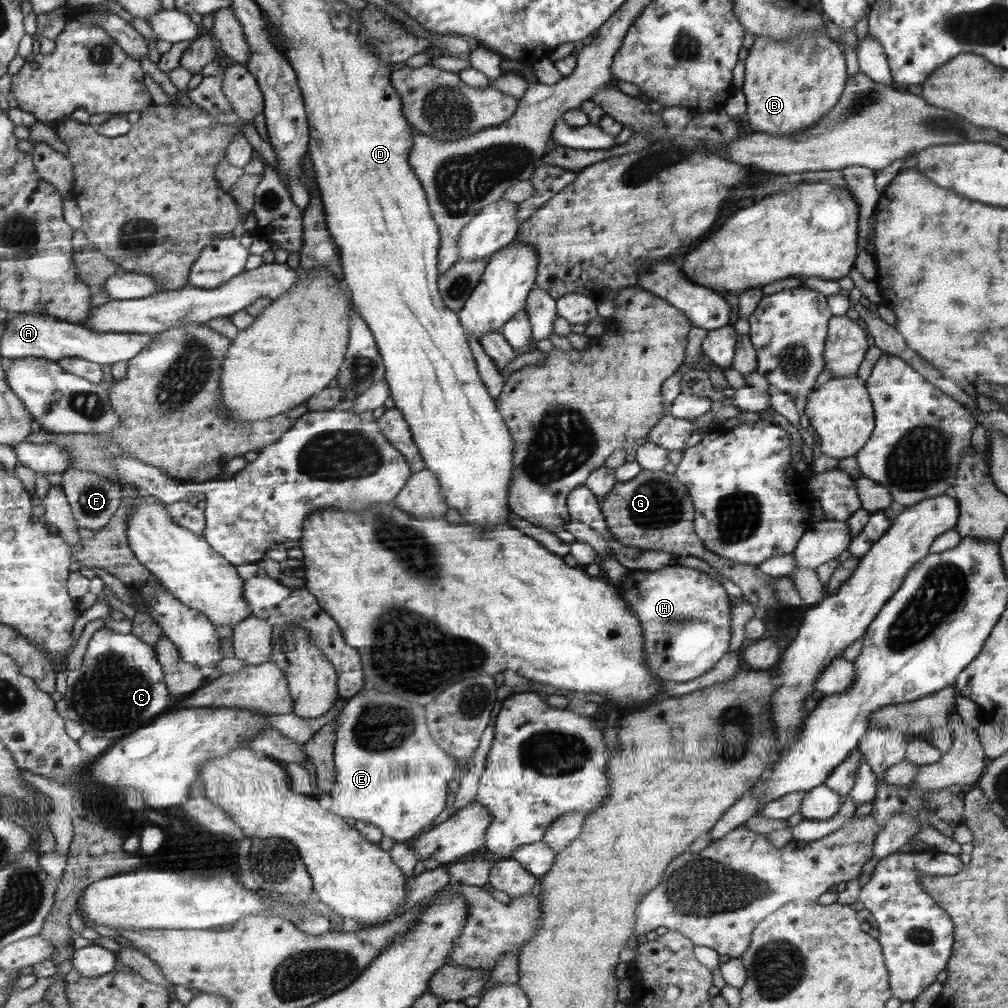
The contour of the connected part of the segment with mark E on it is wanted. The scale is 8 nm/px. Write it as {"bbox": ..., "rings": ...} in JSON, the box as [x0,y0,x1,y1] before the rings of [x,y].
{"bbox":[327,688,467,842],"rings":[[[365,688],[344,700],[334,724],[336,783],[327,804],[329,810],[376,824],[394,842],[421,836],[441,816],[449,804],[449,792],[467,772],[434,741],[425,707]]]}

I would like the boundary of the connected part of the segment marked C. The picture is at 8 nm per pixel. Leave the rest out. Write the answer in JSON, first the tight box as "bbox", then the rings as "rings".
{"bbox":[63,627,173,742],"rings":[[[101,627],[87,643],[84,663],[79,670],[67,672],[67,690],[63,698],[67,702],[66,716],[81,722],[87,733],[113,739],[115,742],[151,724],[159,715],[173,709],[173,698],[166,683],[163,666],[158,660],[156,648],[135,634],[121,634]]]}

